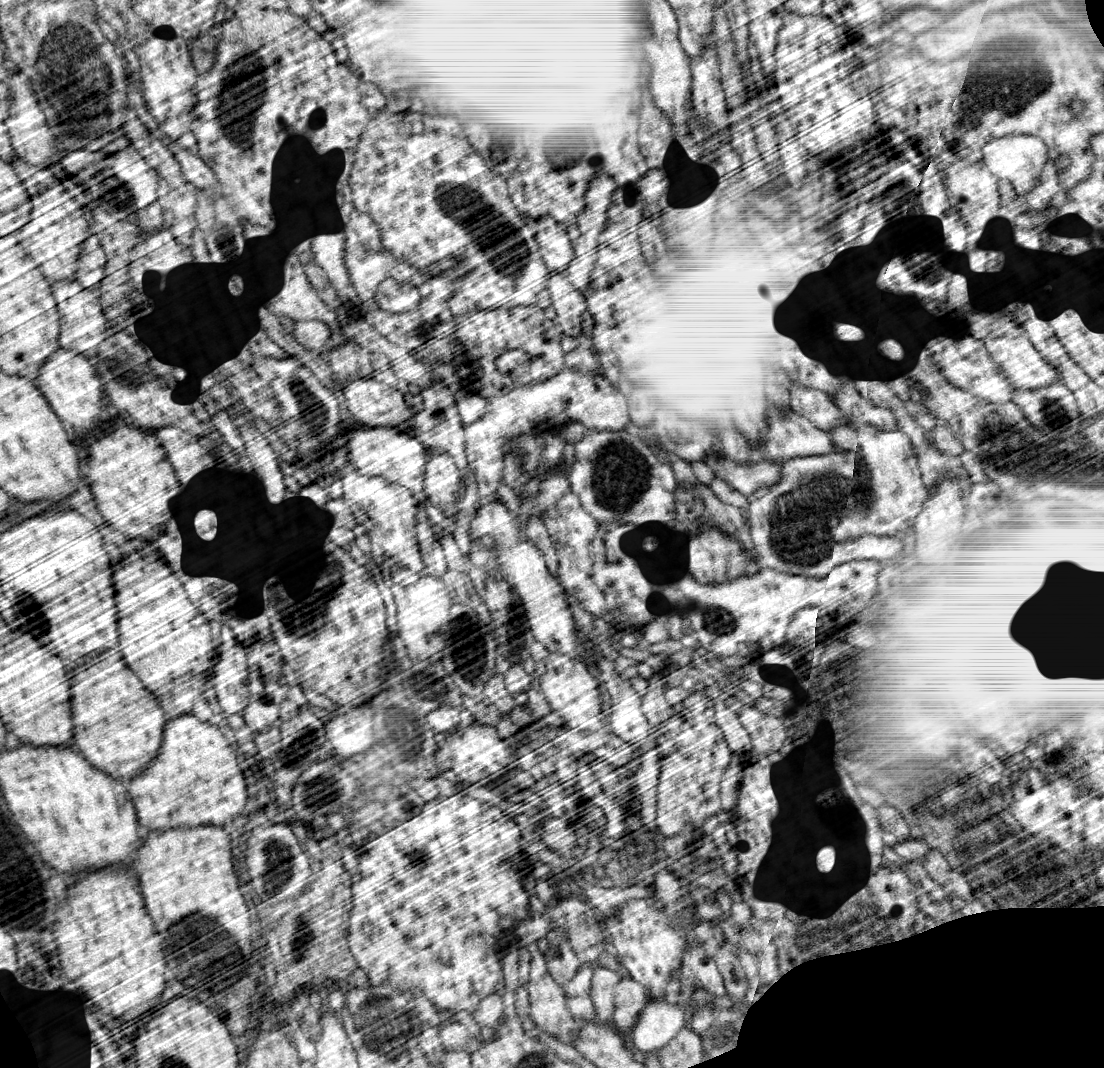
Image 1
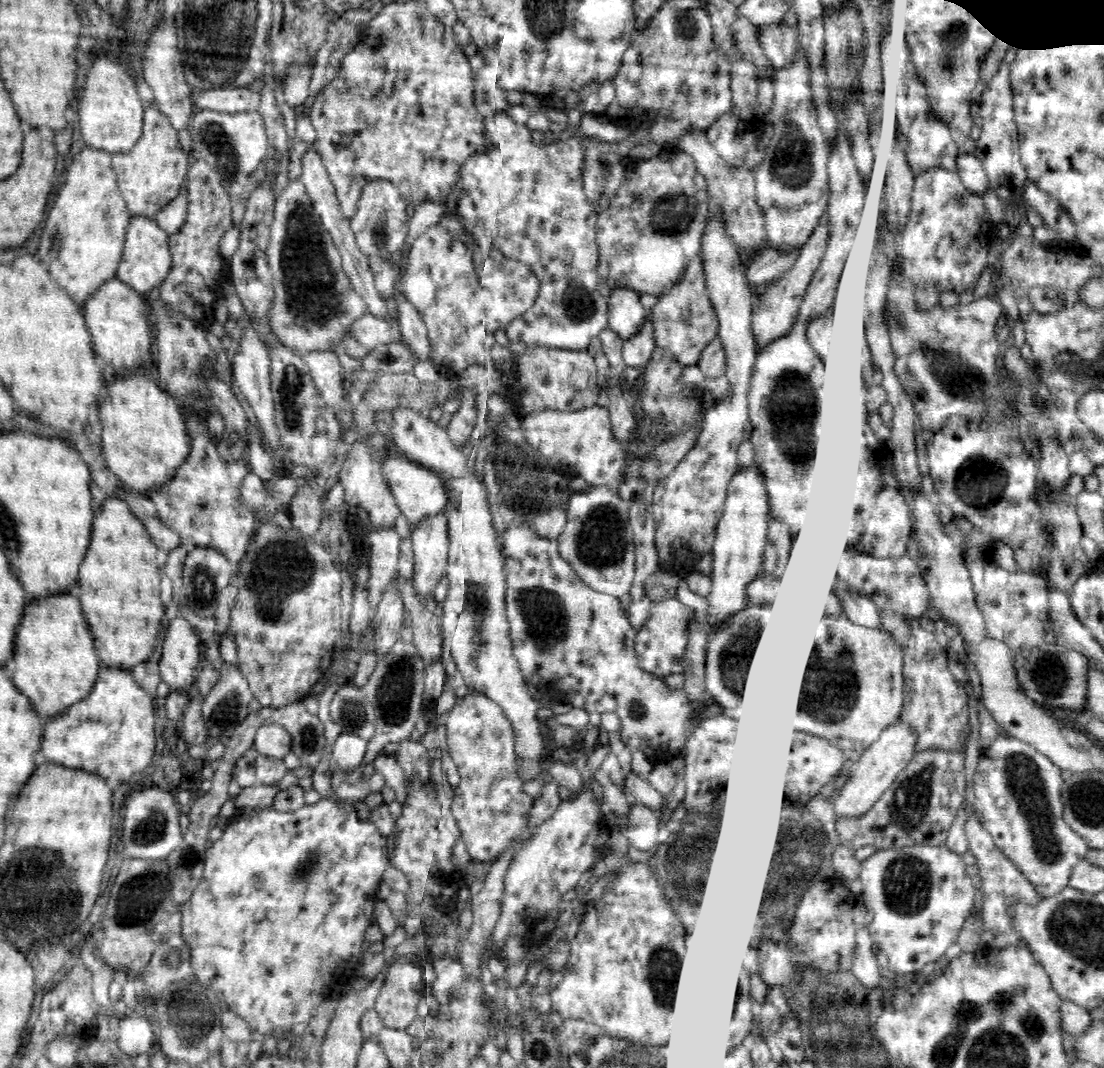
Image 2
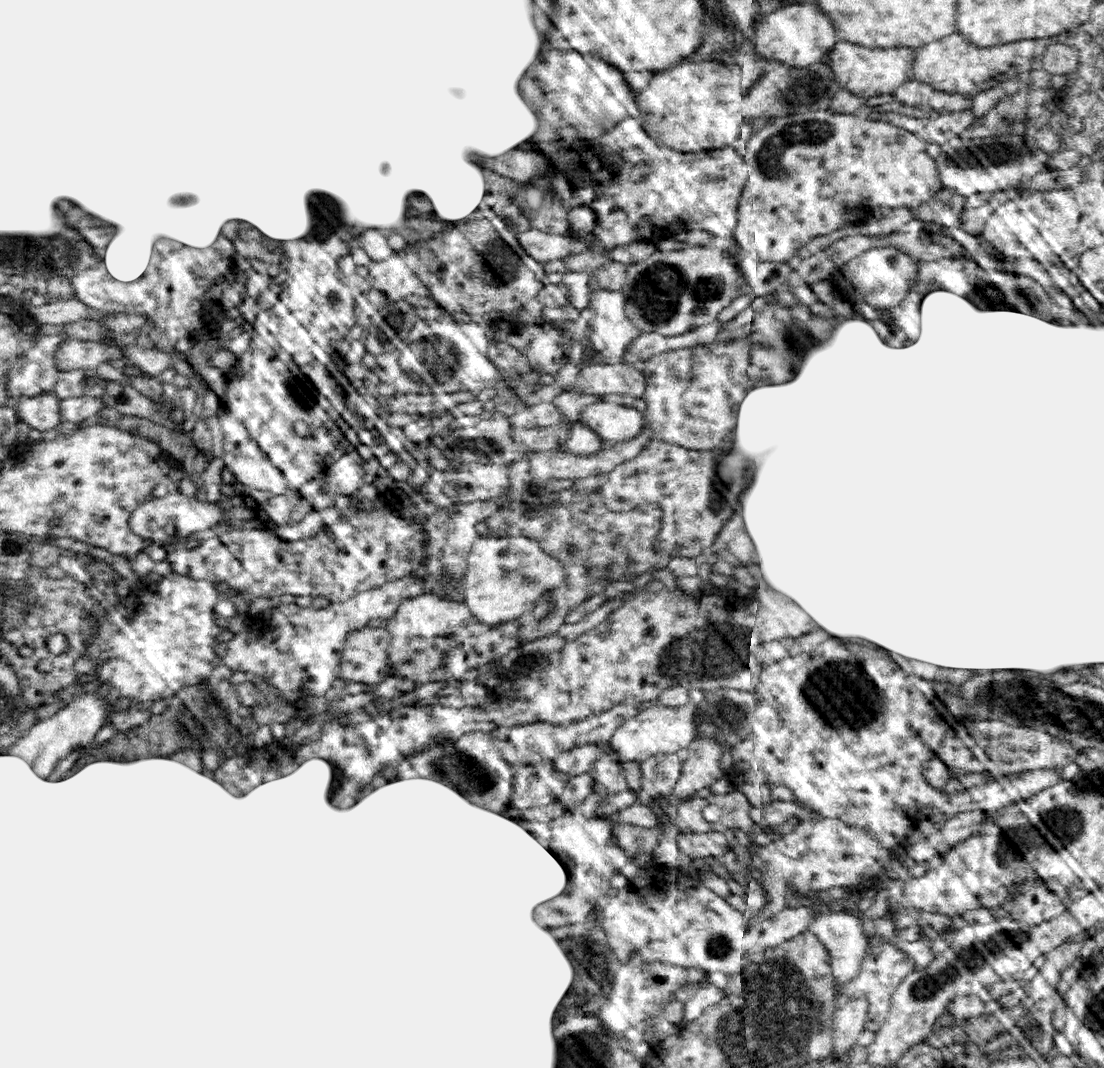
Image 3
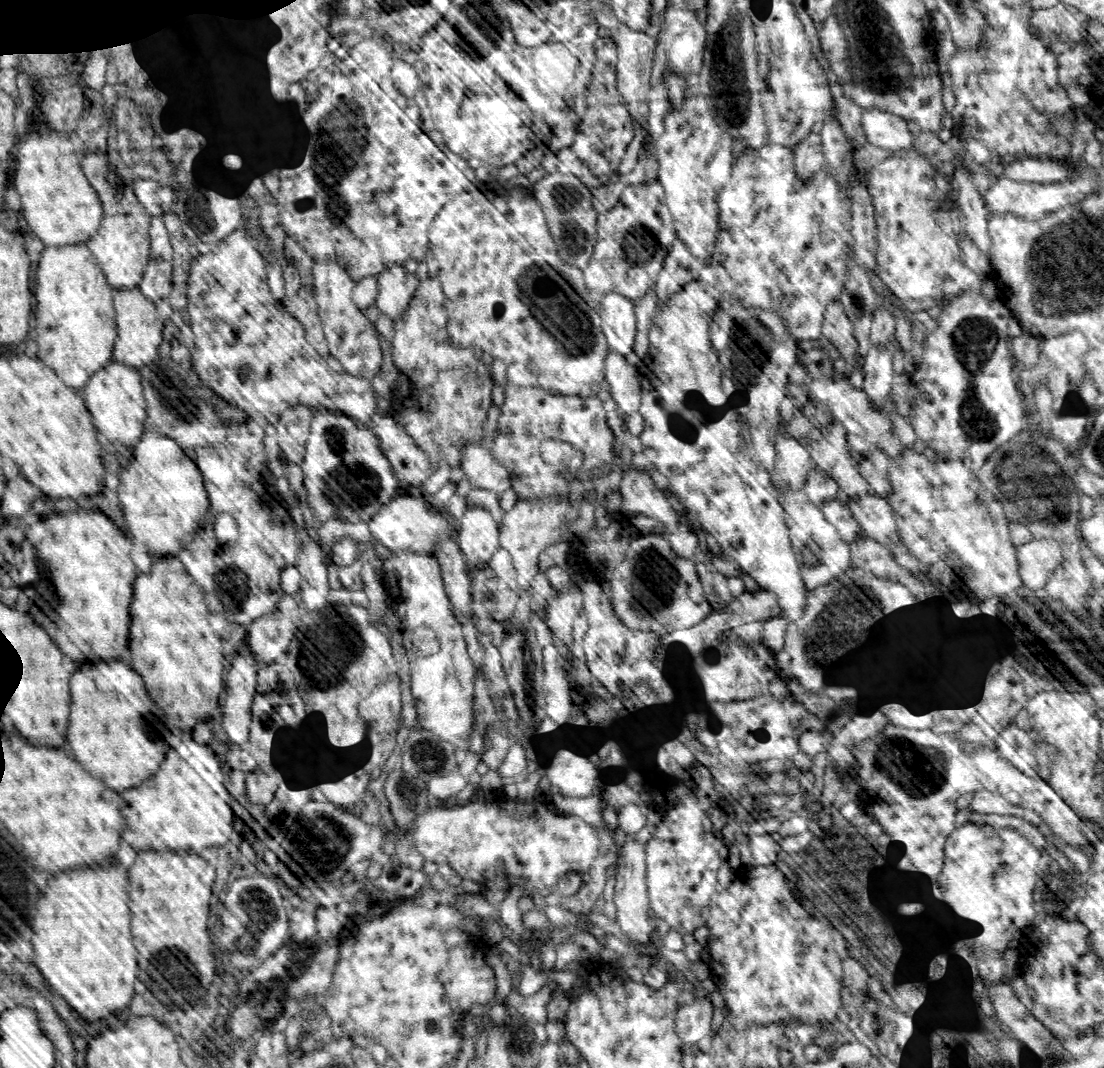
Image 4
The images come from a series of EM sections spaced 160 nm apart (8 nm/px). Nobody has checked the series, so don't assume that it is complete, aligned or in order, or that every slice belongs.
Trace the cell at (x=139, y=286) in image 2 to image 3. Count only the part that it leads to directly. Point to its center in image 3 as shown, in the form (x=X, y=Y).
(x=865, y=73)

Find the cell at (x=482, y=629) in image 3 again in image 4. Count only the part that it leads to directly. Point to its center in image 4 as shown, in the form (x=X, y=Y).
(x=733, y=671)

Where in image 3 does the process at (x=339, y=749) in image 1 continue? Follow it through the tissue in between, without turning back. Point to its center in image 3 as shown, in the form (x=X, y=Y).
(x=381, y=243)

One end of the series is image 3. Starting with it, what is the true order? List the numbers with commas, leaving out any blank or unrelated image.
3, 4, 1, 2

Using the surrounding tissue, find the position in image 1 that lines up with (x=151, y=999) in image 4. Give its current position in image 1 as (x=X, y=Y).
(x=180, y=968)

